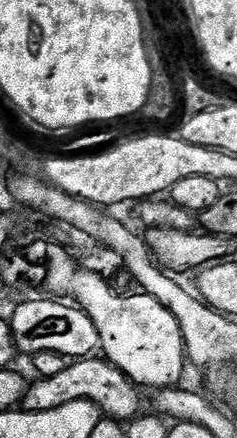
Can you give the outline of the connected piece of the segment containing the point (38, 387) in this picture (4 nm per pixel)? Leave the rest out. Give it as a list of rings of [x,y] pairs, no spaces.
[[[87,357],[67,362],[65,365],[67,367],[63,371],[58,371],[55,375],[46,375],[27,386],[21,402],[25,410],[47,411],[60,409],[60,405],[69,403],[93,403],[103,416],[119,421],[138,418],[143,410],[143,392],[137,383],[129,379],[120,369],[113,367],[105,358]]]

